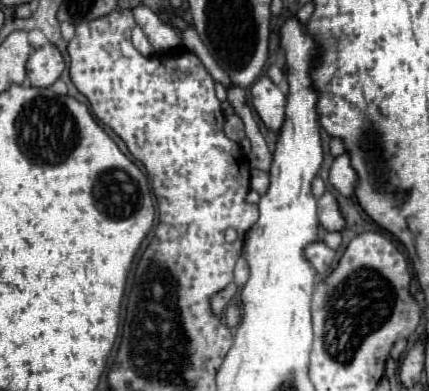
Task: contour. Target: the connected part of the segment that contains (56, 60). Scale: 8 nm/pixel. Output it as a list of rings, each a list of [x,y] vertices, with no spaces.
[[[50,42],[44,44],[42,48],[34,50],[26,62],[26,72],[32,82],[32,86],[38,88],[48,88],[52,86],[64,70],[64,58],[56,46]]]

